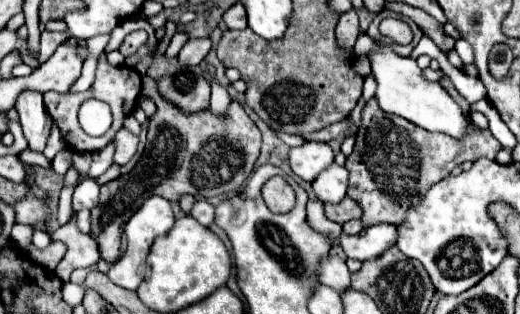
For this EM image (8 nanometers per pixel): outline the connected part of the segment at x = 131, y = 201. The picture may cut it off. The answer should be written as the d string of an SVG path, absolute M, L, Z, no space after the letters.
M142 76L142 94L150 96L150 100L156 104L156 114L148 124L146 150L130 174L124 174L100 188L100 202L92 210L90 218L90 236L98 242L100 258L110 264L122 258L120 238L124 224L144 204L146 198L158 194L170 202L178 202L178 196L182 194L210 198L240 190L254 170L254 162L262 144L258 126L236 100L230 102L228 112L222 118L216 118L210 110L200 110L198 114L182 114L178 106L166 102L158 94L158 88L150 76Z

